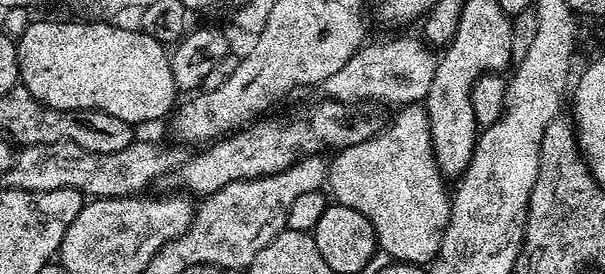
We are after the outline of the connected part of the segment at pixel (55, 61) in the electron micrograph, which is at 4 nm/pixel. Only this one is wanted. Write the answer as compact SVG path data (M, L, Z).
M111 23L29 24L23 36L17 39L22 86L27 87L29 93L33 93L33 97L37 97L44 107L62 111L104 111L132 125L151 123L163 114L166 116L177 103L177 88L173 81L168 48L149 37L142 29L134 30L114 27Z

